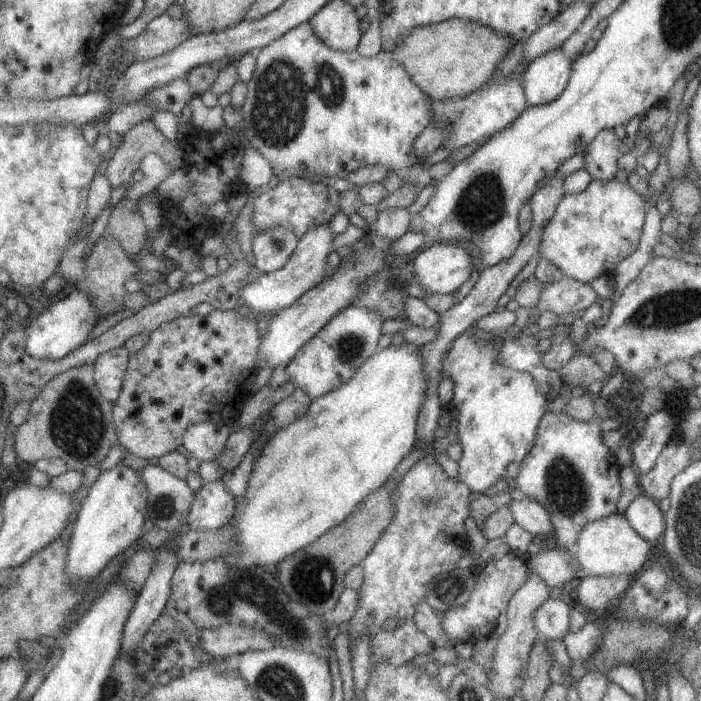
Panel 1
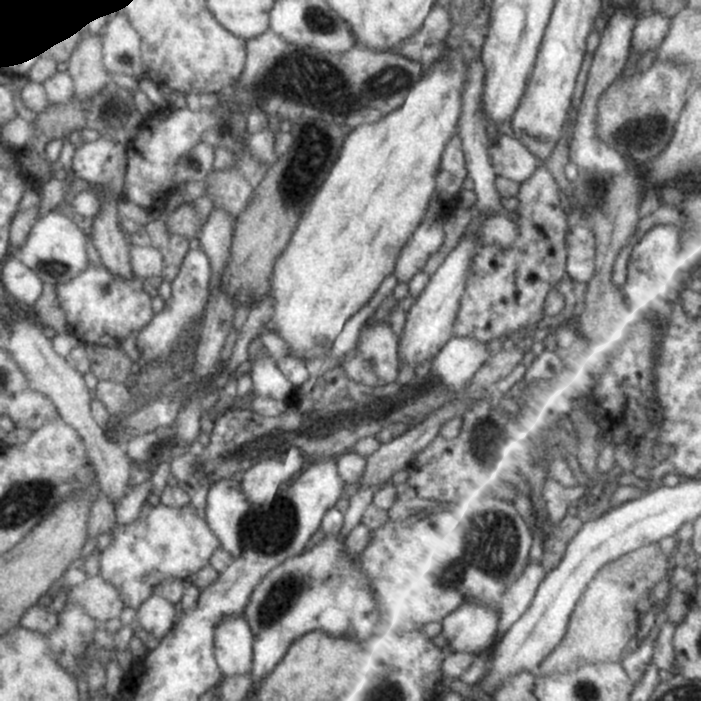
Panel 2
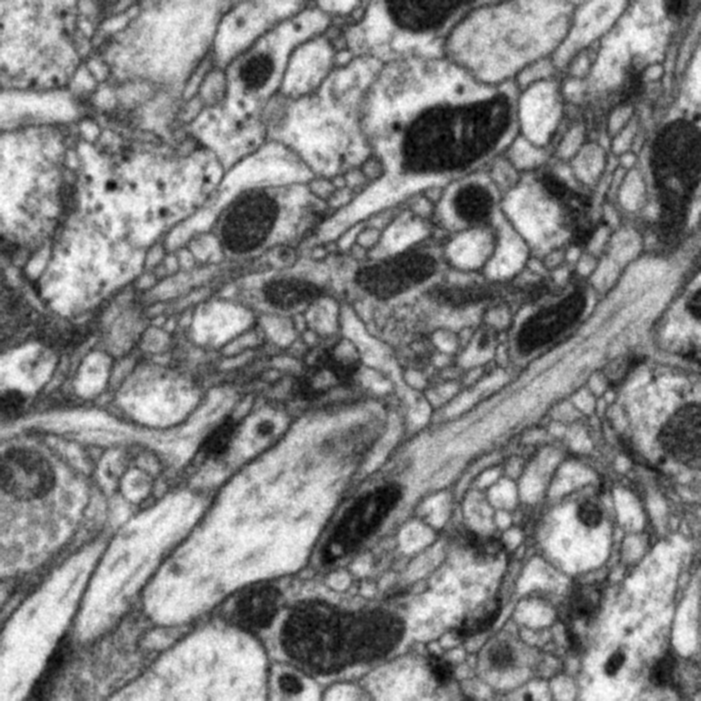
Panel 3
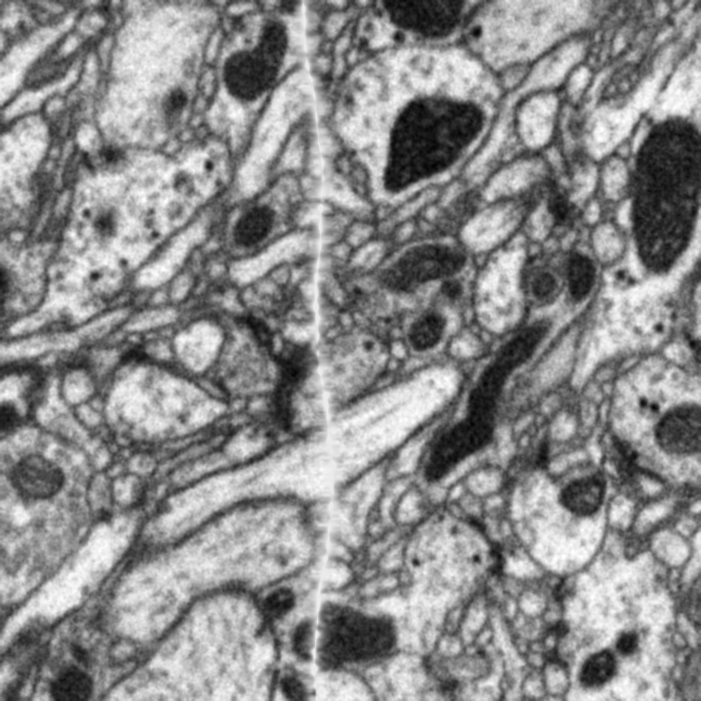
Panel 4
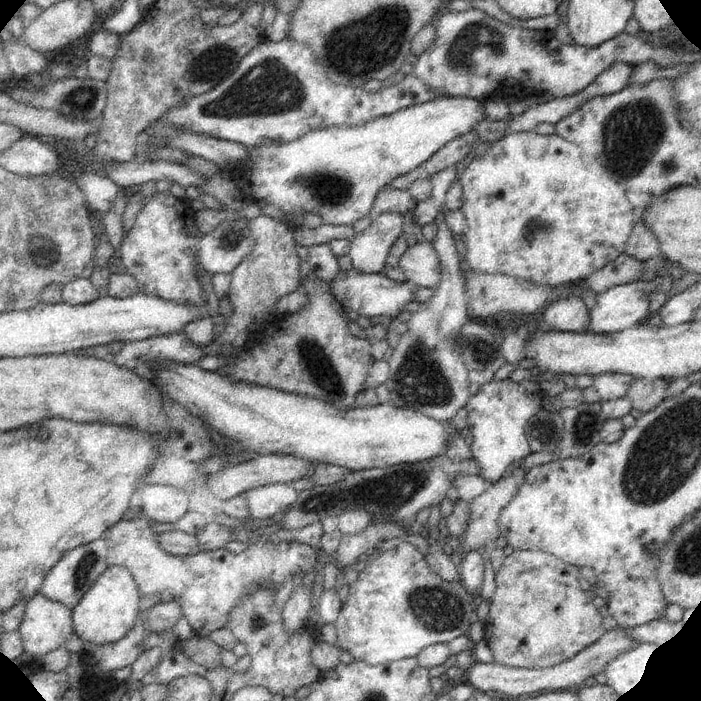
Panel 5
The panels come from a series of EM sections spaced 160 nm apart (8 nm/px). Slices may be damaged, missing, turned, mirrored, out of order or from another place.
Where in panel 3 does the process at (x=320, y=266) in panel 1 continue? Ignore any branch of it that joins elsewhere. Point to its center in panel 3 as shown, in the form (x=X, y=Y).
(x=214, y=322)

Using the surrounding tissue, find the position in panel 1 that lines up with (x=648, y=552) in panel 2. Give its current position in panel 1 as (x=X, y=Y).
(x=130, y=65)

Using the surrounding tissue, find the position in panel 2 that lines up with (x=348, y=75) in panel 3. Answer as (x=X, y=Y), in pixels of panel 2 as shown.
(x=435, y=601)

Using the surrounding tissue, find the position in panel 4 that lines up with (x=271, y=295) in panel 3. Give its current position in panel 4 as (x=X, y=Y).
(x=271, y=300)

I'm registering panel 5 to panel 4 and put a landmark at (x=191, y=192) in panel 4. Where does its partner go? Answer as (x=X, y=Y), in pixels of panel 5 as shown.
(x=337, y=122)

